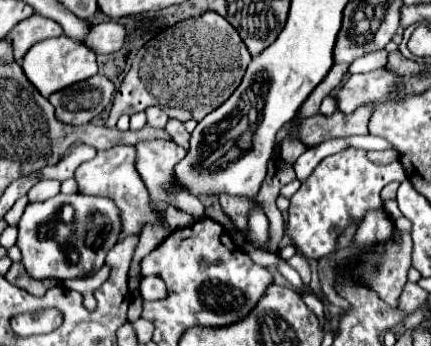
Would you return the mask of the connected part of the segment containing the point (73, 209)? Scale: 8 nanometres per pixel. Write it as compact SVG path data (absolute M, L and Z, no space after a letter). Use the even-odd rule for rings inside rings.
M78 192L56 194L54 198L26 206L16 246L20 248L22 264L32 278L66 280L100 270L108 250L118 240L118 230L118 210L108 198L94 198Z

